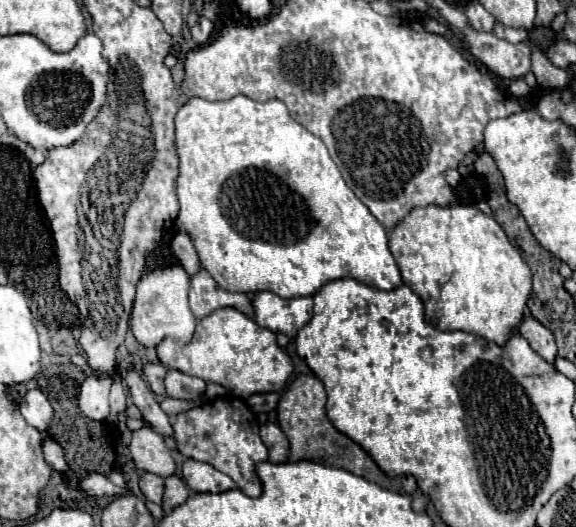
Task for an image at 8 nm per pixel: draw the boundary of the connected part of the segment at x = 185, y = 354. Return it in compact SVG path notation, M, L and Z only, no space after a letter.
M218 308L198 320L194 338L188 344L164 338L158 344L158 358L166 368L176 368L206 382L222 384L242 398L262 392L282 392L292 372L292 360L278 346L276 334L234 308Z

